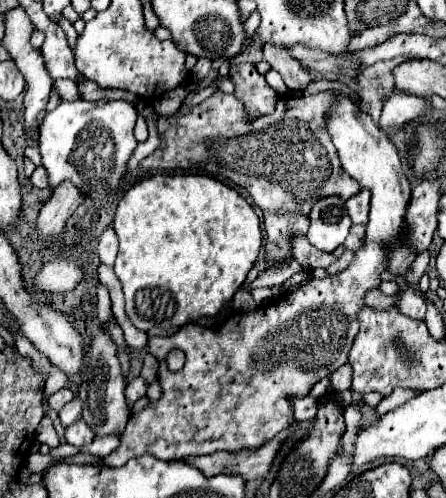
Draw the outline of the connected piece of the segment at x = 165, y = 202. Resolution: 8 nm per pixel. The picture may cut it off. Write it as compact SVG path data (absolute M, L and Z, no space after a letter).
M154 175L136 183L116 207L114 231L120 241L114 271L122 283L126 315L140 331L216 315L246 281L262 247L260 219L252 205L238 191L206 175Z

